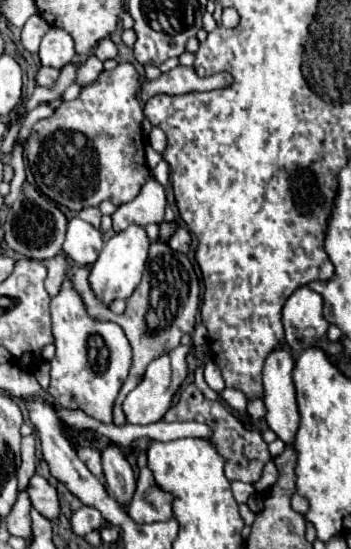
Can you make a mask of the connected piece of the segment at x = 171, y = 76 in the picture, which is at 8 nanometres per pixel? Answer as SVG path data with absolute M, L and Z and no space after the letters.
M177 65L175 69L163 73L155 81L145 81L141 87L141 99L149 101L155 95L185 95L191 91L213 91L215 89L229 87L233 83L233 77L228 72L222 72L201 79L193 67Z

